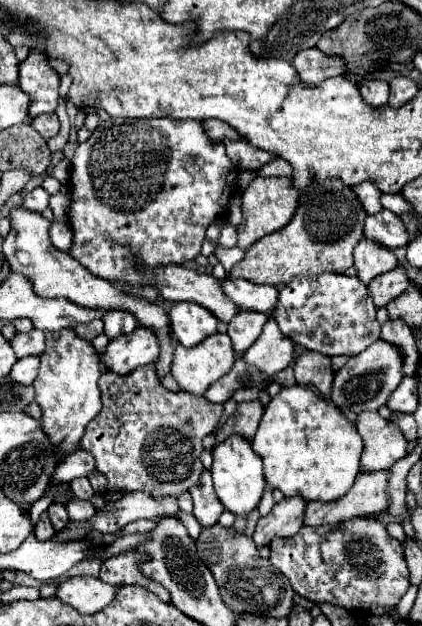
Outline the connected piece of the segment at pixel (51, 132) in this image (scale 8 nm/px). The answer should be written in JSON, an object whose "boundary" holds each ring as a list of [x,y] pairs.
{"boundary":[[[47,113],[47,115],[39,115],[31,121],[31,125],[45,137],[45,139],[51,139],[57,135],[59,131],[59,119],[55,113]]]}

